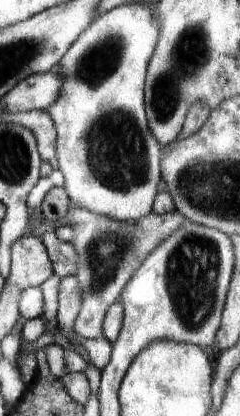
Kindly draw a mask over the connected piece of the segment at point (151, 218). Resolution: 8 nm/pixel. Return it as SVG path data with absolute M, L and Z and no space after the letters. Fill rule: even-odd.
M72 205L61 222L50 222L45 219L42 223L32 223L30 233L44 238L52 232L55 233L55 230L66 222L70 222L74 228L71 242L78 258L77 273L74 276L82 286L83 299L73 331L89 339L104 335L105 313L120 300L121 293L134 272L167 237L178 233L185 223L188 223L188 219L174 209L162 215L152 211L137 222L121 222Z

